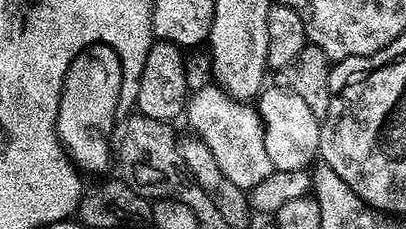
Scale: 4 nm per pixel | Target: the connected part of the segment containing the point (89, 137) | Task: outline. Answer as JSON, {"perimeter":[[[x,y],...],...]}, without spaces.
{"perimeter":[[[90,45],[84,50],[80,50],[67,68],[60,91],[56,135],[73,165],[83,173],[102,172],[111,165],[112,142],[110,138],[108,140],[108,136],[111,128],[112,131],[114,128],[112,118],[120,106],[121,80],[120,58],[109,45]]]}

